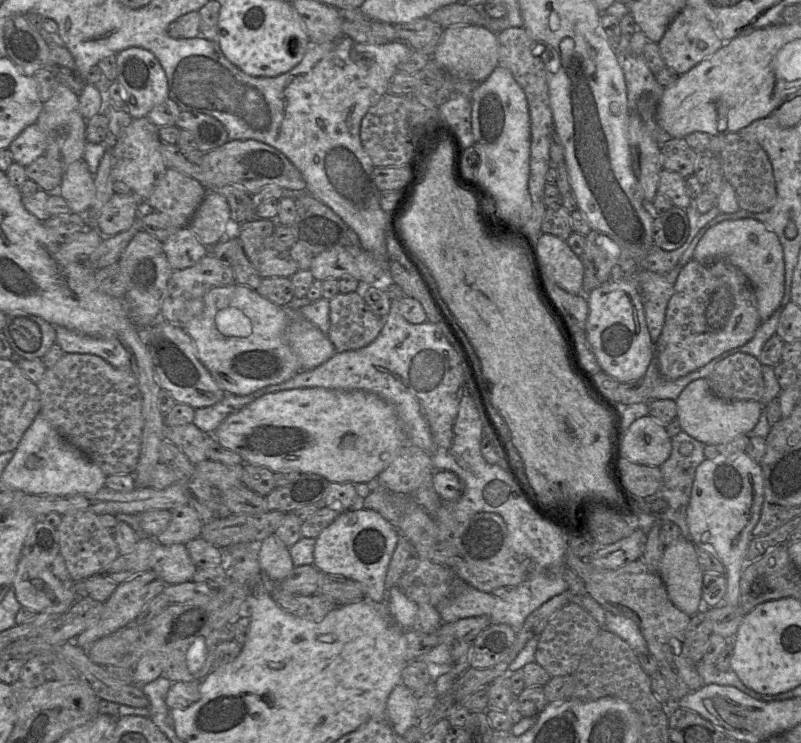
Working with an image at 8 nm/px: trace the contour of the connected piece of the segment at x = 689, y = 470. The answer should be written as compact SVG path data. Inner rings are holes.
M681 431L671 438L672 450L670 457L660 466L663 481L659 490L652 496L637 498L638 503L651 504L656 500L665 500L668 504L667 509L660 515L659 521L672 521L678 525L682 537L690 538L690 531L687 524L687 508L691 498L692 485L697 467L706 459L704 455L705 444L691 437L685 431ZM684 442L691 443L692 451L688 455L680 453L680 445Z

